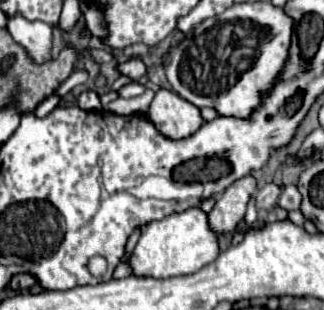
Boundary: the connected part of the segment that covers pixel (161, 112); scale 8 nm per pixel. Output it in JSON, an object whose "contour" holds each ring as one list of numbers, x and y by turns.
{"contour":[[160,89,156,93,146,115,160,133,172,139,184,139,204,123,196,105,168,89]]}

